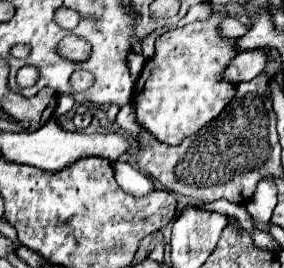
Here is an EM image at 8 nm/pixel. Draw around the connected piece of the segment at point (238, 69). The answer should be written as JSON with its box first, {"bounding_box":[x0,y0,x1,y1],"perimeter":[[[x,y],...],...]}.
{"bounding_box":[224,48,268,82],"perimeter":[[[264,48],[258,50],[246,50],[238,52],[238,56],[230,62],[230,66],[224,72],[224,80],[228,82],[248,82],[256,78],[268,64],[268,52]]]}

